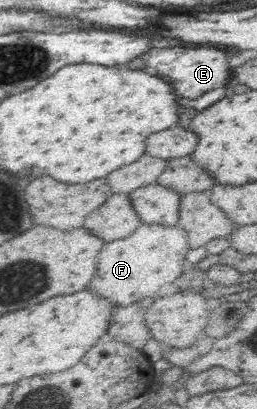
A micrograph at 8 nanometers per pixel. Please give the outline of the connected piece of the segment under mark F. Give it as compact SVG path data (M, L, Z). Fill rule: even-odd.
M155 222L142 223L137 228L137 232L133 232L129 238L109 242L103 246L103 250L99 254L99 270L97 270L97 276L91 280L89 288L121 306L127 306L145 296L161 292L161 288L167 286L167 282L173 282L177 278L175 272L171 276L167 274L169 270L175 270L175 268L169 268L167 254L179 254L181 248L188 248L189 240L185 240L185 238L189 238L189 234L178 226L159 226ZM147 276L153 284L153 288L151 288L153 292L149 292L149 288L141 286L141 282L145 284Z

